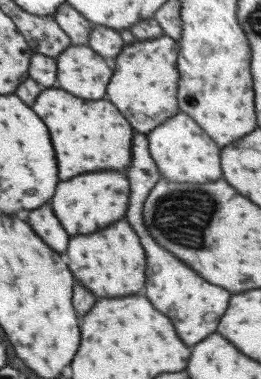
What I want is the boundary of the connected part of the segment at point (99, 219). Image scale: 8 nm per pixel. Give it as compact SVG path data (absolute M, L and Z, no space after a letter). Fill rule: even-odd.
M91 172L83 176L75 176L71 180L59 182L55 194L51 196L50 206L67 232L67 236L91 234L105 228L107 224L114 223L119 218L124 218L129 198L128 180L119 172Z

